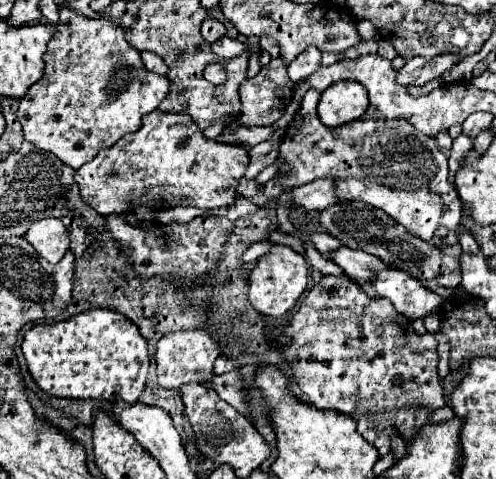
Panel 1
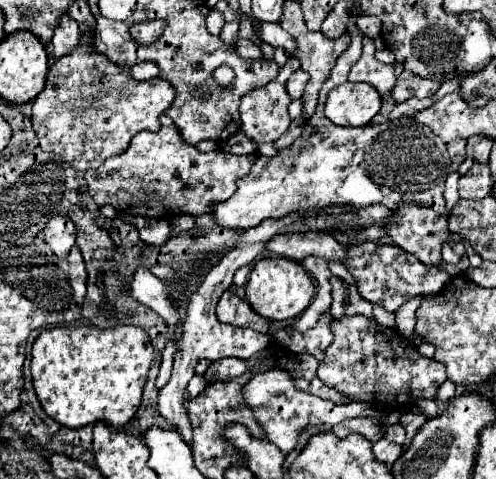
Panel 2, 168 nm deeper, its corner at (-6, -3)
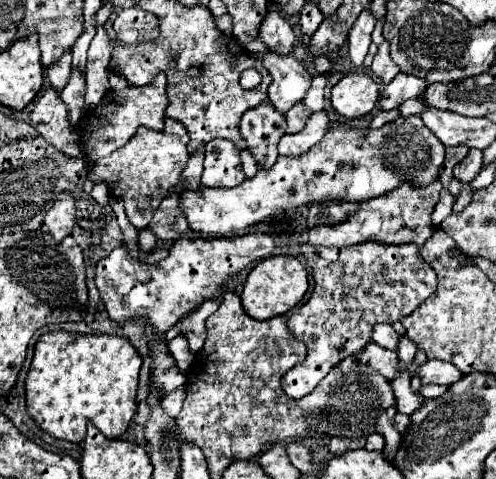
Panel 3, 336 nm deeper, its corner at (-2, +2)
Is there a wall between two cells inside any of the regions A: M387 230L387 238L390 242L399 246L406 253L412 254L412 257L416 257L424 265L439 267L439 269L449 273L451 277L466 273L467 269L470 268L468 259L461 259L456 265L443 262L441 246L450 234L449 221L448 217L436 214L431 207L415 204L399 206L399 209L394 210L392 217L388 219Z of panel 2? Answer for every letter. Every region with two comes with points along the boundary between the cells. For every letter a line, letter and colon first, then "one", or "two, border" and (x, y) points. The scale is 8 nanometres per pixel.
A: one

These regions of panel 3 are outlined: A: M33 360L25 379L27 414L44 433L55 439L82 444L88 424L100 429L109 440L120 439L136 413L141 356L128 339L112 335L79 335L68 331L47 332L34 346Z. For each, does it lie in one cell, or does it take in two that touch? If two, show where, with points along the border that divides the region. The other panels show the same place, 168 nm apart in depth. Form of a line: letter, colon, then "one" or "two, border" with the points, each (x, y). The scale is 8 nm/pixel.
A: one

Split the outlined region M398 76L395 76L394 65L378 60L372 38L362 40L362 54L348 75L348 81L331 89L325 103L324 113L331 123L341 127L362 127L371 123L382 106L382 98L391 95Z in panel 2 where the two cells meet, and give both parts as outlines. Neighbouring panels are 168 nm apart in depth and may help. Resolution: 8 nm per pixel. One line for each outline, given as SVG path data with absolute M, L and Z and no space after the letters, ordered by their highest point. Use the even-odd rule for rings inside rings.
M367 36L362 40L362 54L348 75L351 83L364 82L371 84L381 98L391 95L398 76L395 76L394 65L389 65L378 60L376 48L372 38Z
M347 81L329 91L324 113L337 126L362 127L371 123L381 106L381 95L371 84Z

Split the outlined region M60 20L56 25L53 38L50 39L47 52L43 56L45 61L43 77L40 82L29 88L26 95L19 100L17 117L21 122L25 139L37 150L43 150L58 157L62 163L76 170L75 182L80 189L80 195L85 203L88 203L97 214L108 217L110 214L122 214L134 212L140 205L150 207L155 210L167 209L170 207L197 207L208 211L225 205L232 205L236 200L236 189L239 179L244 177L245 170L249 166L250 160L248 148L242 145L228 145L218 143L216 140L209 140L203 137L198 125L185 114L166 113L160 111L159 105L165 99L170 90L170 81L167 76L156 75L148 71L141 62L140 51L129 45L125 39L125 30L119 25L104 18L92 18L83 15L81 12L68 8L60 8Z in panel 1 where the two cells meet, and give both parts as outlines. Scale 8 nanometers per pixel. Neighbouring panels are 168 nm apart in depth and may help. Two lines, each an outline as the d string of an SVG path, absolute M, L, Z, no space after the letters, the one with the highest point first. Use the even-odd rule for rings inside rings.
M60 8L59 13L59 24L43 56L43 77L19 100L17 117L29 143L37 150L55 155L62 163L77 170L95 159L101 150L113 147L121 137L139 130L144 116L159 108L169 93L170 81L167 76L156 75L146 69L141 62L140 51L129 45L125 39L125 30L119 25L68 8Z
M157 108L144 116L139 130L121 137L110 149L101 150L95 159L76 170L74 178L85 203L93 207L97 214L106 217L110 214L134 212L140 205L155 210L182 206L208 211L234 203L237 184L244 177L249 163L246 146L205 139L201 129L188 115L166 113Z

